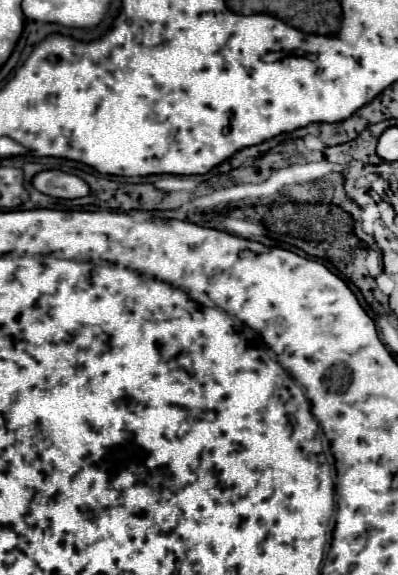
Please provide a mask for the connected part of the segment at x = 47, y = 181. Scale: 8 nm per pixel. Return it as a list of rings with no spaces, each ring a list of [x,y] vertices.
[[[60,170],[38,172],[32,178],[32,186],[36,190],[40,190],[42,194],[48,194],[48,196],[54,196],[54,198],[64,198],[64,200],[82,198],[90,192],[90,188],[84,180],[80,180],[78,176],[60,172]]]

